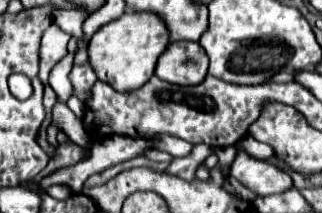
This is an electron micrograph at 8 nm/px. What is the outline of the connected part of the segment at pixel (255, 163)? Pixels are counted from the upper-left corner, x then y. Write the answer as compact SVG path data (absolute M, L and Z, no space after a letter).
M236 144L236 150L238 150L238 156L230 168L230 176L236 178L244 188L254 192L256 196L282 194L292 188L292 180L286 172L278 170L274 164L242 154L238 144Z

